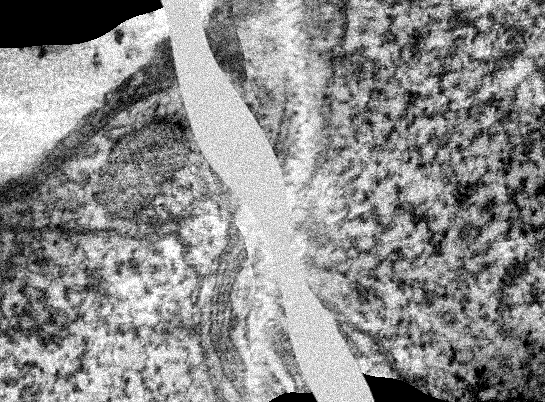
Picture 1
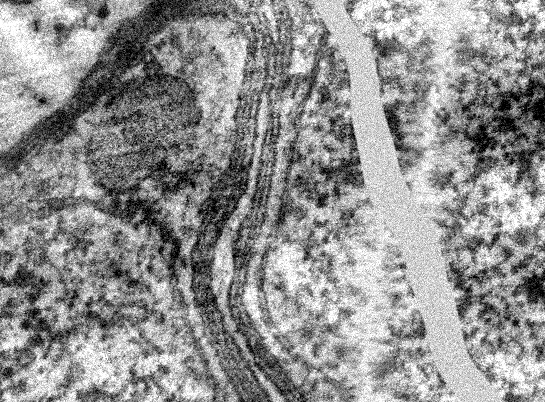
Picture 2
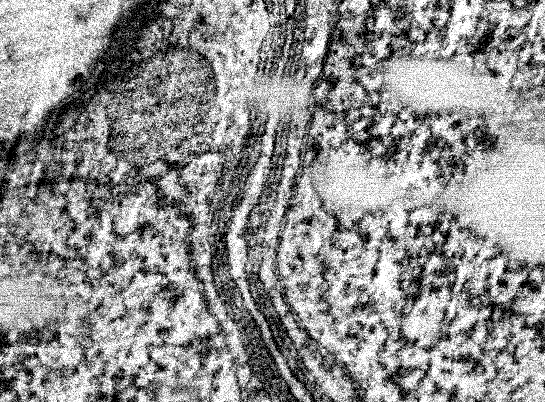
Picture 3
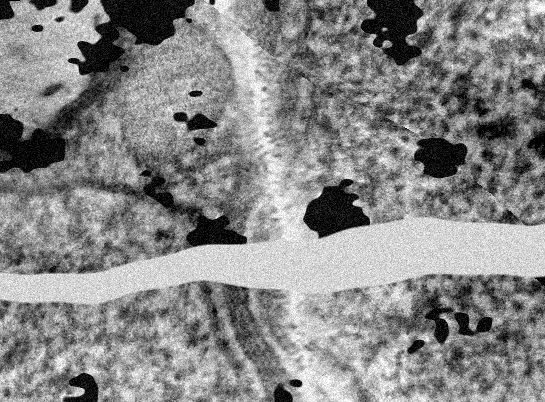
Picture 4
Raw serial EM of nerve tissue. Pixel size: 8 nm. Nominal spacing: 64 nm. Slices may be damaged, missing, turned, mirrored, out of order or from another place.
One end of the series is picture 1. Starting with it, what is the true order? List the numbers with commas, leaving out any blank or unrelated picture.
1, 2, 3, 4

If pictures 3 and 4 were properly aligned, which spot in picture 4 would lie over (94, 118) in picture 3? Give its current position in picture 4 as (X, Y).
(108, 118)

